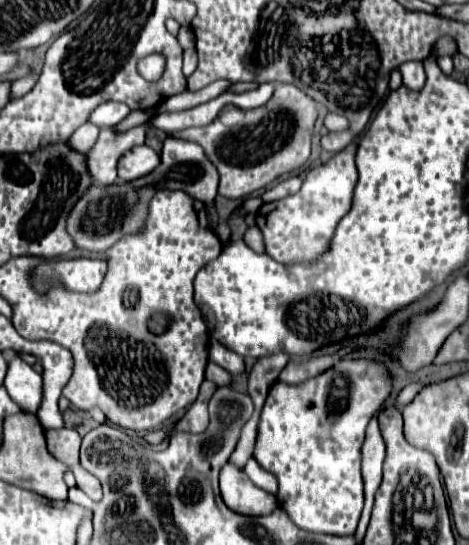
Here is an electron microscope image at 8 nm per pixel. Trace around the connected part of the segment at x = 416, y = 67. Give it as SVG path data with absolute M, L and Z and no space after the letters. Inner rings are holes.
M409 61L409 63L403 63L401 67L401 75L403 75L403 85L407 85L409 89L421 89L425 85L425 69L423 69L423 63L421 61Z

